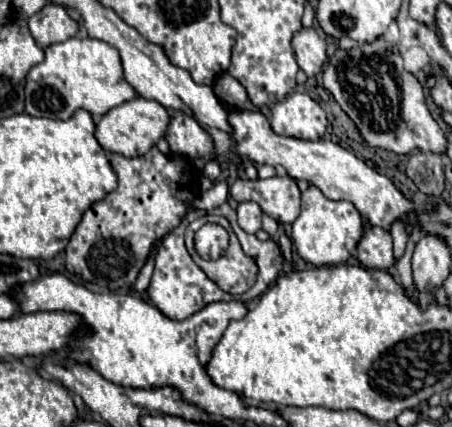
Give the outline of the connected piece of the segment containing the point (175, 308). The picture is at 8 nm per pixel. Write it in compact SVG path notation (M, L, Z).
M193 210L188 213L182 223L174 230L170 232L160 248L158 248L158 254L156 254L156 266L154 266L154 276L152 276L152 282L150 282L150 288L148 288L148 296L152 300L152 304L162 312L166 314L168 318L172 320L184 320L188 316L192 316L194 312L202 310L206 304L210 302L218 302L218 300L234 300L232 294L228 292L222 292L216 282L212 282L196 264L194 260L190 258L186 246L184 246L184 228L189 223L203 216L203 210Z

